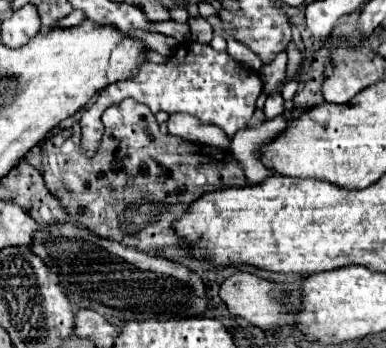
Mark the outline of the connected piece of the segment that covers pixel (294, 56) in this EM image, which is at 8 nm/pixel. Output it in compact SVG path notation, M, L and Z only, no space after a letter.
M294 43L288 45L286 53L288 53L288 73L286 73L286 79L292 79L292 77L296 77L296 67L302 61L302 53L294 47Z

